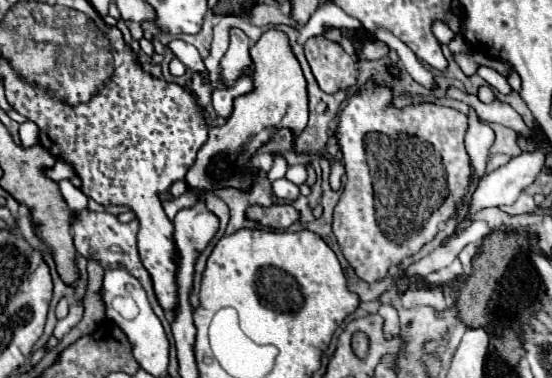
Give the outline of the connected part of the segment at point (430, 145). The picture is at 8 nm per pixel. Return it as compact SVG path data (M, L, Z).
M371 81L361 93L349 97L335 129L343 163L347 161L349 181L333 213L333 233L359 279L372 283L385 277L389 267L415 255L437 235L439 223L445 223L457 213L457 207L469 189L471 175L471 159L463 143L465 131L467 117L459 111L433 103L395 109L391 103L391 91L387 87L375 87Z

